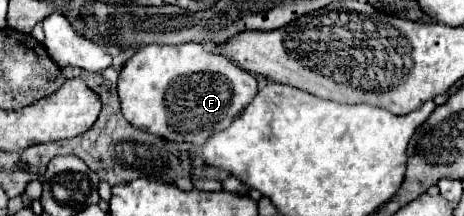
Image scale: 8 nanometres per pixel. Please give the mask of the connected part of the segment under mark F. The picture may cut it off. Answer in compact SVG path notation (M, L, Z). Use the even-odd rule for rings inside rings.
M197 42L175 46L145 44L121 68L117 90L121 112L135 128L171 142L201 146L243 112L257 94L257 80L227 58L207 52Z

